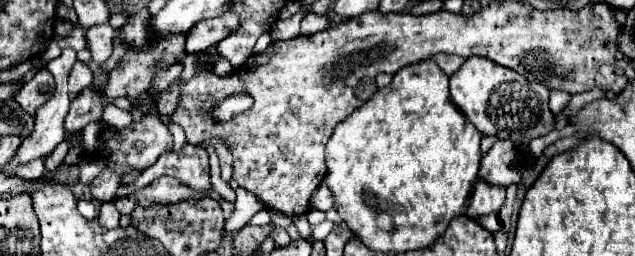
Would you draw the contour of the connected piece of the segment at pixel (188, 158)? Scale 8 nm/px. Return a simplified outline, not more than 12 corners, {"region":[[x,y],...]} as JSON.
{"region":[[186,143],[168,151],[118,197],[172,175],[192,189],[210,189],[208,153]]}

